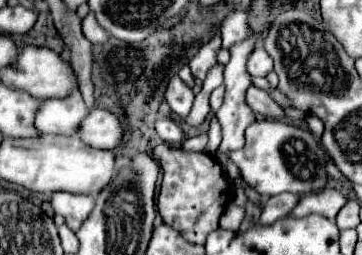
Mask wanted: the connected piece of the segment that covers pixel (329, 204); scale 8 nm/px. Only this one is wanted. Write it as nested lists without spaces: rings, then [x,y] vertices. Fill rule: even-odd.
[[[324,187],[318,193],[304,195],[288,217],[306,217],[312,213],[318,213],[318,215],[334,221],[338,211],[344,207],[344,203],[346,203],[344,195],[340,195],[336,189]]]

